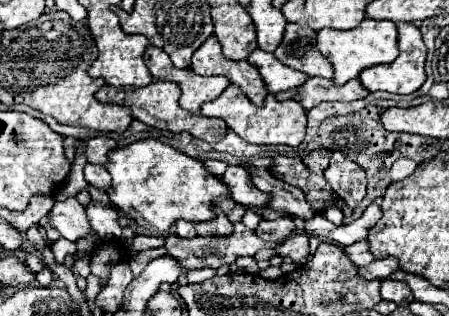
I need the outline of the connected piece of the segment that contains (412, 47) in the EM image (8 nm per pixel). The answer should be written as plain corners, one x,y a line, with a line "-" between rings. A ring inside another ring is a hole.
400,23
398,25
398,47
400,47
400,55
394,63
364,69
364,73
360,73
360,81
368,91
388,91
388,93
408,95
408,93
414,93
422,87
422,83
426,81
426,73
424,73
426,45
422,41
420,29
414,23

